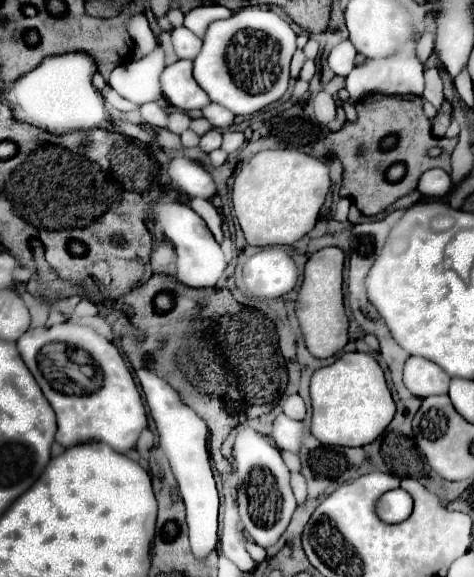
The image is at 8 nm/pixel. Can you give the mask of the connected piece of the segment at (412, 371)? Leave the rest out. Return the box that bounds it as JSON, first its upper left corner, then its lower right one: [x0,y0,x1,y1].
[403,357,451,397]

